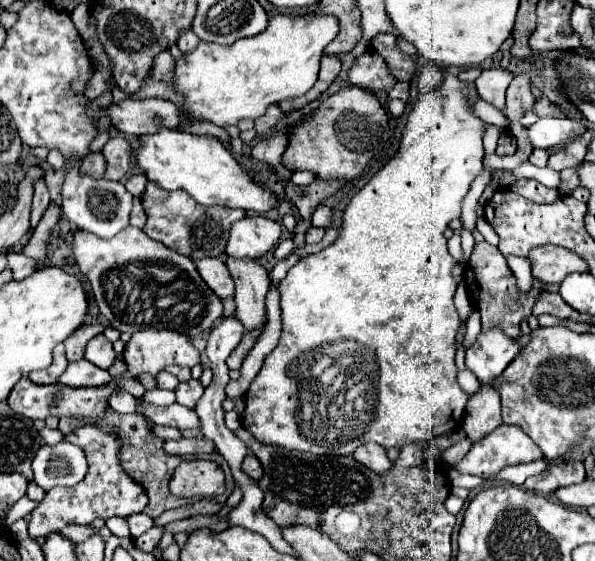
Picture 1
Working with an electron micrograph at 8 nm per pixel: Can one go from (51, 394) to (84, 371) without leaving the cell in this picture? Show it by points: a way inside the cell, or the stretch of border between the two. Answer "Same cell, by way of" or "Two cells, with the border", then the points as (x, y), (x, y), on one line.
Two cells, with the border (58, 383), (61, 385), (66, 385), (67, 387), (74, 388), (99, 388), (104, 387), (105, 385), (110, 385), (112, 382), (114, 382)

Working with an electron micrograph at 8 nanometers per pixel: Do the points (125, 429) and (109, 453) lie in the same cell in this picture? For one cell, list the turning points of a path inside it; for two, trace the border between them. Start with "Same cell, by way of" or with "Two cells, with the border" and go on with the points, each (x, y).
Two cells, with the border (94, 422), (98, 427), (116, 434), (121, 439), (121, 443), (123, 443), (120, 454), (121, 465), (125, 468), (127, 475), (137, 481), (147, 493)

